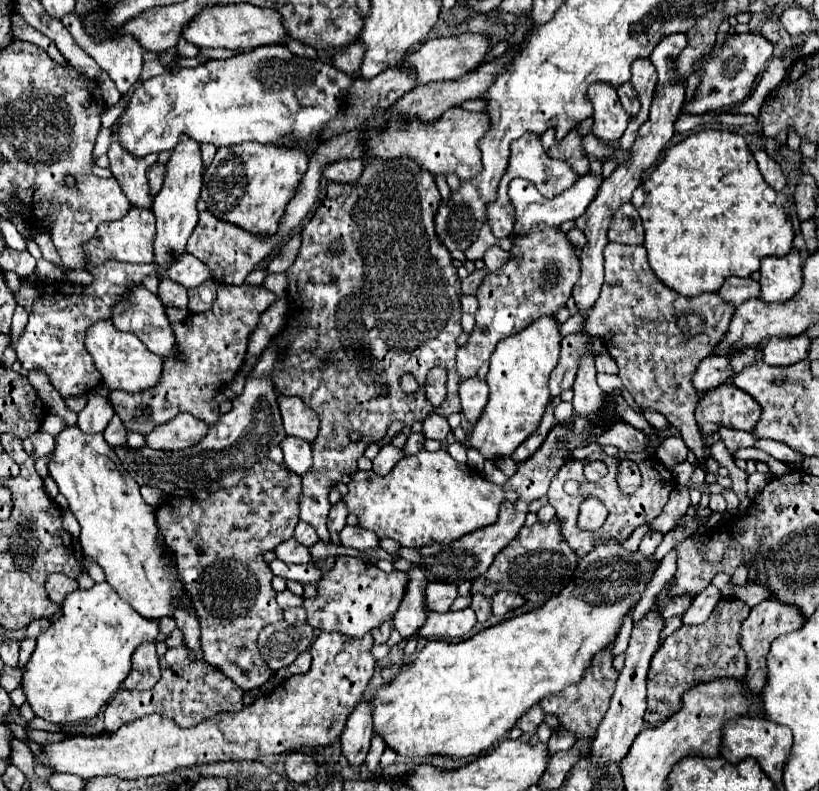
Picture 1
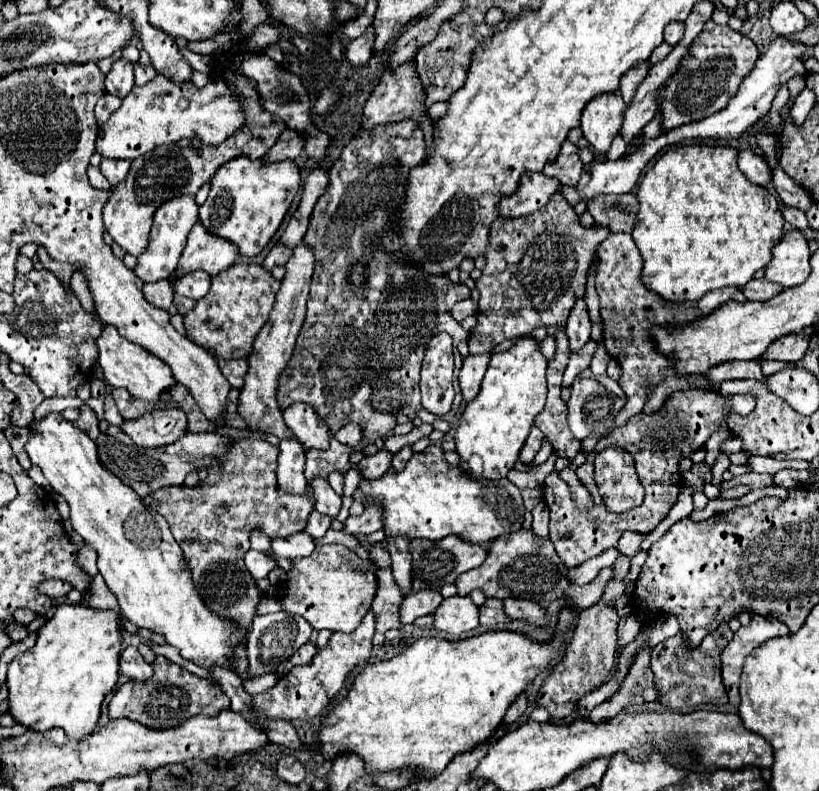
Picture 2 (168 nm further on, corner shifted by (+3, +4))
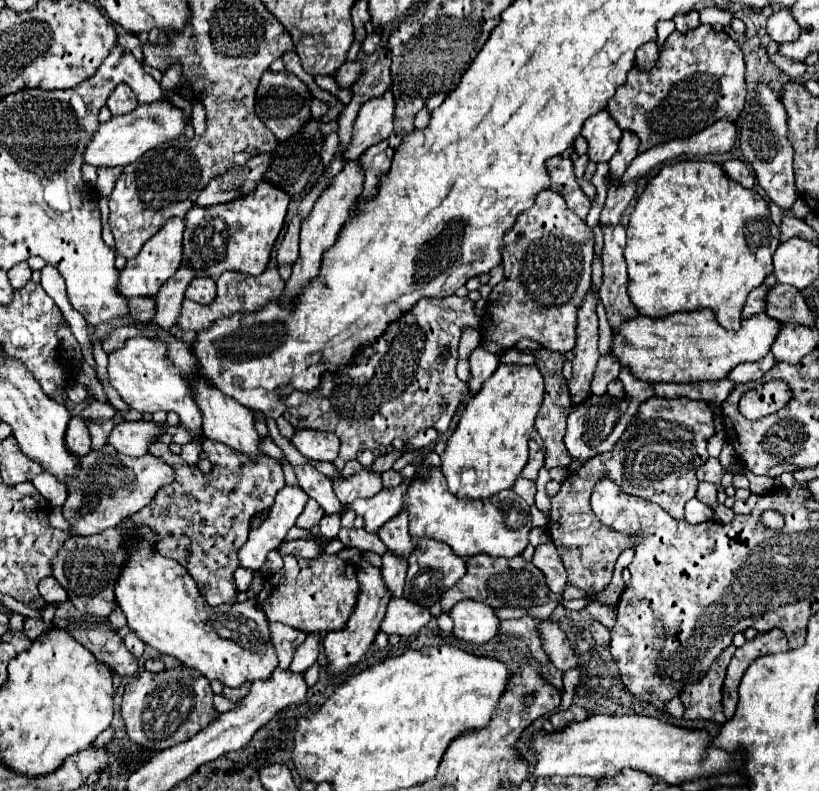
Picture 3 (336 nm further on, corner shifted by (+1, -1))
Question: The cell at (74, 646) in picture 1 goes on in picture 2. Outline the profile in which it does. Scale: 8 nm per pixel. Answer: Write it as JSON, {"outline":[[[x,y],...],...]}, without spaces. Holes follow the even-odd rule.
{"outline":[[[60,604],[54,616],[38,630],[38,642],[34,648],[20,652],[8,664],[8,714],[16,718],[18,724],[34,730],[46,732],[50,728],[62,728],[68,738],[86,738],[94,732],[102,702],[106,694],[118,682],[118,656],[122,652],[122,618],[112,610],[98,610],[90,606]]]}

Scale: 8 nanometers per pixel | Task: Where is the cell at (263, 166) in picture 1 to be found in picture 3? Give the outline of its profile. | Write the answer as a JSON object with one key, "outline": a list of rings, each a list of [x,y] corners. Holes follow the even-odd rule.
{"outline":[[[262,183],[262,189],[256,189],[240,199],[188,211],[184,231],[184,259],[188,259],[194,269],[198,269],[198,275],[208,275],[214,279],[224,271],[260,275],[266,269],[274,241],[282,231],[288,203],[290,195],[284,195],[280,187]],[[216,219],[224,221],[222,231],[214,227]]]}

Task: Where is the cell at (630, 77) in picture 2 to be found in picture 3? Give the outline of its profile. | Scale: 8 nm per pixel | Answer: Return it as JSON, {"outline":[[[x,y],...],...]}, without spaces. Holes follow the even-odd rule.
{"outline":[[[646,43],[646,47],[640,47],[636,51],[636,57],[638,57],[638,67],[642,71],[654,69],[656,63],[658,63],[658,45],[656,43]]]}

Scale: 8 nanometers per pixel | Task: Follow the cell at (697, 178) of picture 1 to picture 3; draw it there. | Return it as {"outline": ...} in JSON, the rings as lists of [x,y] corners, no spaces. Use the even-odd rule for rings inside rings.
{"outline":[[[676,161],[660,169],[660,173],[646,183],[630,223],[626,227],[628,243],[624,257],[628,263],[628,293],[640,315],[666,317],[676,311],[696,311],[708,307],[726,329],[738,329],[742,321],[742,305],[748,293],[762,285],[772,273],[772,257],[780,245],[778,227],[770,219],[768,203],[754,189],[744,189],[740,183],[728,179],[720,163],[710,161]]]}

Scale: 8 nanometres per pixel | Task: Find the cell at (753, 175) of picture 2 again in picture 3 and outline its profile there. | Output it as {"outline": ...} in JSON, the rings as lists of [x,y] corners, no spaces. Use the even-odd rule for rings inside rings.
{"outline":[[[730,159],[730,161],[726,161],[724,163],[724,171],[726,171],[726,175],[730,177],[730,179],[734,179],[734,181],[738,181],[742,187],[752,187],[754,185],[754,175],[752,175],[752,169],[744,163],[744,161],[740,161],[740,159]]]}

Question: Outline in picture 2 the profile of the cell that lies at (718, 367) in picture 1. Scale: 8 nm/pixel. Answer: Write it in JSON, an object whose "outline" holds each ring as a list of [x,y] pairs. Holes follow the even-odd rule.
{"outline":[[[726,362],[722,366],[714,366],[714,370],[708,372],[708,378],[716,384],[724,380],[748,380],[748,378],[762,378],[760,362]]]}

